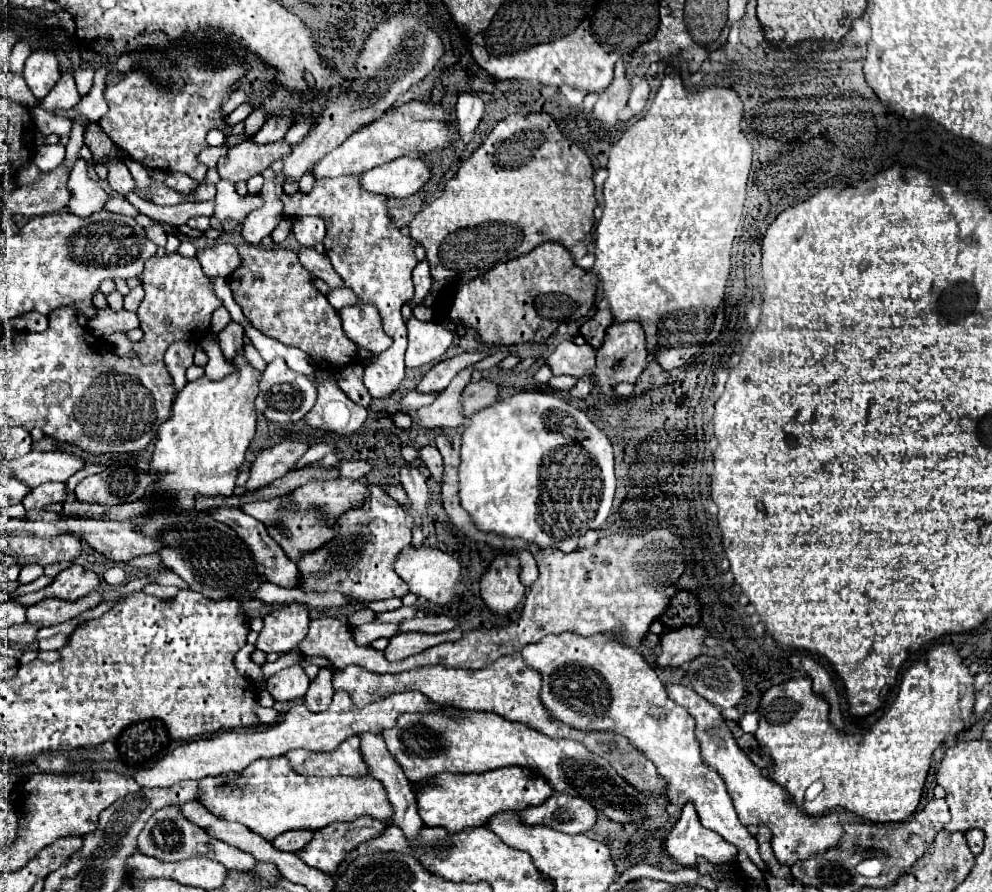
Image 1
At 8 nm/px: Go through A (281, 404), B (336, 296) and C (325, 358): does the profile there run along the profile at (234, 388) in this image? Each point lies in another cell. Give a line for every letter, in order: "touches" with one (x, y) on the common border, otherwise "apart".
A: touches (256, 393)
B: apart
C: apart

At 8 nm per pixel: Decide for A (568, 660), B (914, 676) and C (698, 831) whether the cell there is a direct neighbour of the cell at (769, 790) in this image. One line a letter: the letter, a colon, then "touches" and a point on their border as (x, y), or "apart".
A: touches (689, 715)
B: touches (791, 804)
C: apart

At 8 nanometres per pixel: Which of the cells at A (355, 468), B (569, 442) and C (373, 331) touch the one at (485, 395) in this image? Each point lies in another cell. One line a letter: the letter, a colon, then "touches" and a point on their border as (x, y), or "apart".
A: apart
B: touches (483, 408)
C: apart

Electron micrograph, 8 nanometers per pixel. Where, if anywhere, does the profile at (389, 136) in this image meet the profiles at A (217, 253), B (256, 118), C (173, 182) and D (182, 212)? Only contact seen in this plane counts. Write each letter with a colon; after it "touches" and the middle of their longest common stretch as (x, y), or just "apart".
A: apart
B: apart
C: apart
D: apart

